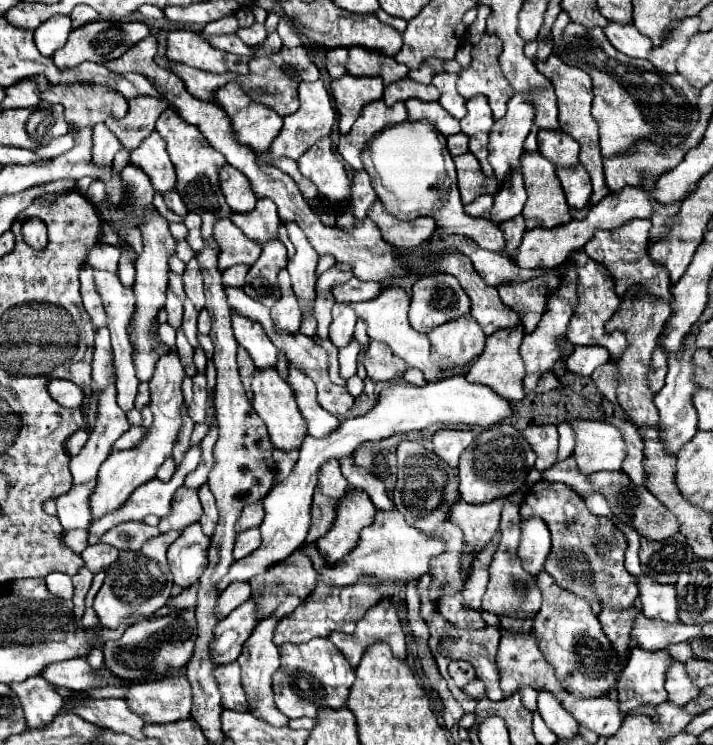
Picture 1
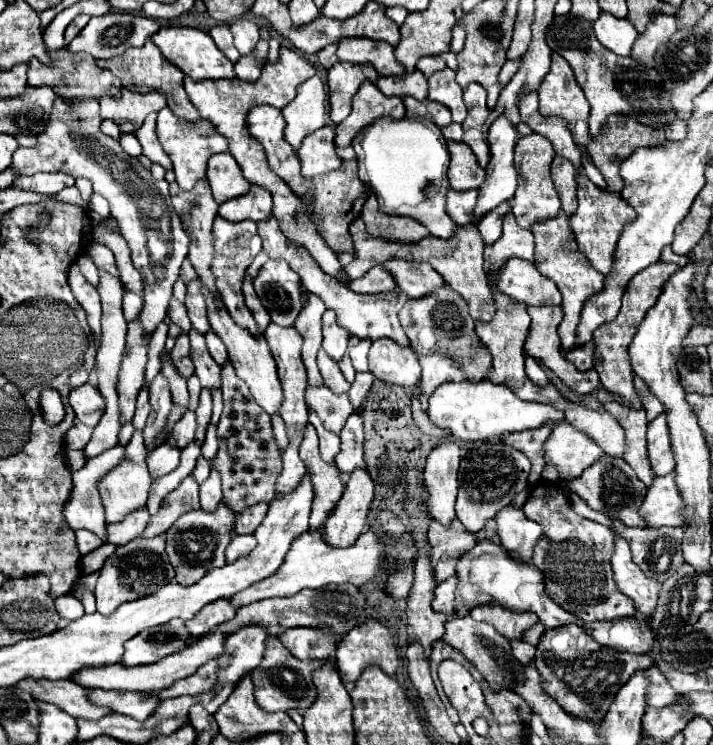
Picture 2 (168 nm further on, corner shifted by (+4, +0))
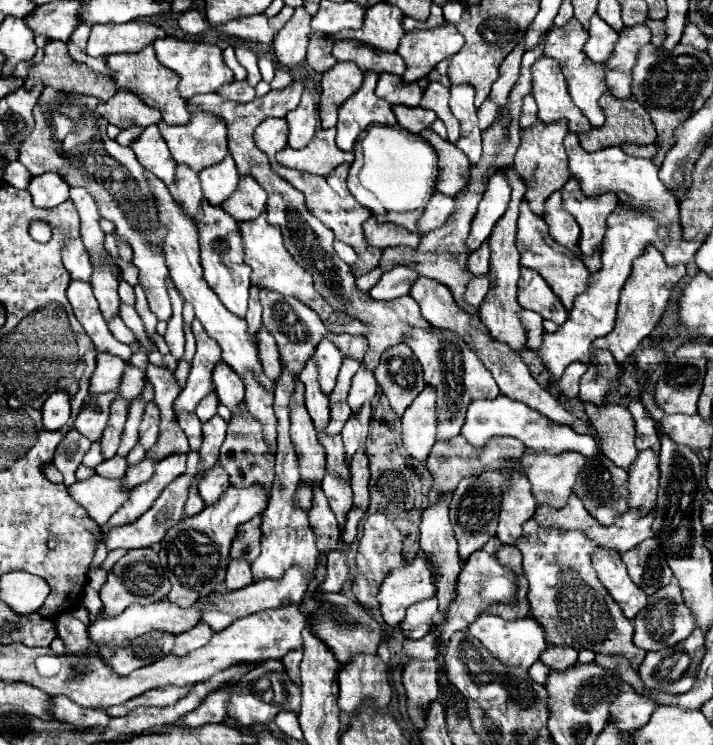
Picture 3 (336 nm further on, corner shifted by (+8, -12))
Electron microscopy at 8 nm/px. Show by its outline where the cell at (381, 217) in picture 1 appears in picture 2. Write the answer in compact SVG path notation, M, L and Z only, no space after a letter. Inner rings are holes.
M371 194L369 200L363 206L361 220L365 222L365 228L371 236L379 236L385 240L397 240L397 242L419 242L429 232L417 224L415 220L409 220L405 216L385 216L379 212L377 198Z

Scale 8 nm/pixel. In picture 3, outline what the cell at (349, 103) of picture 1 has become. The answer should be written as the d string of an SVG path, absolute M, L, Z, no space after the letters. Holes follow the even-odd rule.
M337 62L321 80L319 118L323 128L335 128L339 106L363 86L363 72L353 62Z

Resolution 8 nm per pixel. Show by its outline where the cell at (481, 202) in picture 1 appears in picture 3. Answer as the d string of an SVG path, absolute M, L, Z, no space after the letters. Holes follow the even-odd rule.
M435 192L431 202L427 204L423 216L421 216L421 224L419 224L419 232L427 234L435 228L441 228L449 216L455 212L455 198L445 196L441 192Z

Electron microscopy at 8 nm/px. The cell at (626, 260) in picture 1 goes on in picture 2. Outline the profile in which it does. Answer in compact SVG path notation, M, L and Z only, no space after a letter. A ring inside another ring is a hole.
M577 176L576 180L578 207L576 213L569 219L571 230L575 234L579 252L589 258L593 268L597 268L601 274L607 274L607 272L611 272L613 252L615 252L617 240L621 236L621 230L625 228L625 224L635 220L635 210L623 200L621 194L597 190L597 186L593 186L587 180L587 176Z

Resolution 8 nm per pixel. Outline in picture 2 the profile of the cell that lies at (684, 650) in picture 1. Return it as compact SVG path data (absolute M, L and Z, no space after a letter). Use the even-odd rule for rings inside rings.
M567 624L565 628L547 630L537 646L535 668L541 674L543 690L569 714L581 720L601 720L613 702L613 696L619 692L627 680L653 664L649 654L637 656L613 650L609 646L597 644L589 634L583 632L579 624Z

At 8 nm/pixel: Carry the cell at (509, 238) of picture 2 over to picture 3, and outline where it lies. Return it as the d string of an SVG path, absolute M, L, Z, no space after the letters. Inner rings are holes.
M485 274L485 276L473 276L471 282L469 282L469 286L467 286L465 300L467 300L471 306L479 308L479 304L481 304L481 300L483 300L483 296L487 294L487 290L489 290L489 274Z

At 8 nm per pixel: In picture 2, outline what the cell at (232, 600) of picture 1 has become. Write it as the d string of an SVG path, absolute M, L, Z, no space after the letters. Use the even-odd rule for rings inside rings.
M217 600L217 602L209 602L205 604L197 614L195 618L187 620L187 630L191 636L199 636L199 634L205 634L209 630L213 630L215 626L231 620L235 616L235 608L229 604L229 600Z

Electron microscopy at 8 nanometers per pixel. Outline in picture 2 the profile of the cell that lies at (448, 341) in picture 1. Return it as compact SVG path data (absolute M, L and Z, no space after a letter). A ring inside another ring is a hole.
M431 352L425 356L419 356L419 362L423 368L423 376L419 382L419 390L421 390L419 400L421 400L421 410L427 412L427 402L437 386L445 382L461 382L465 378L459 364L449 356L445 356L443 352Z

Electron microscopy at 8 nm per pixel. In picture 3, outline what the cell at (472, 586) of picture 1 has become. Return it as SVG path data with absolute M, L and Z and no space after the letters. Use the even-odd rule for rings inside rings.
M429 598L429 600L423 600L419 604L413 604L407 610L405 620L401 622L401 630L403 630L405 638L419 640L429 630L433 630L435 622L437 622L437 612L439 612L437 598Z

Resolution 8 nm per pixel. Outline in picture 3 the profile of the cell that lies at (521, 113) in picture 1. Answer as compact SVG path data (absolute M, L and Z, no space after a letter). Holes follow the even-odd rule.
M497 170L489 182L487 182L487 190L483 200L479 202L479 210L471 222L471 234L467 238L467 246L469 250L477 250L481 246L483 240L489 238L495 222L505 214L507 204L509 204L509 196L511 196L511 188L507 182L507 170Z

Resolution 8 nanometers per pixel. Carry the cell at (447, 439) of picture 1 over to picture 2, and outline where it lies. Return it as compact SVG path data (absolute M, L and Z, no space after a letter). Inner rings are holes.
M455 438L443 440L429 456L423 472L425 488L429 492L427 506L433 520L451 526L455 520L455 496L457 496L457 468L459 468L459 444Z

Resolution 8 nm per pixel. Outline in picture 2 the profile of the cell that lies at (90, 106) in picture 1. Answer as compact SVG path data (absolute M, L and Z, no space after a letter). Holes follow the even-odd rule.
M67 48L61 50L49 50L51 64L41 64L37 58L29 62L29 84L31 86L51 86L55 94L65 98L81 98L81 96L119 96L121 94L121 82L113 72L103 70L95 64L95 58L87 52L71 52Z

